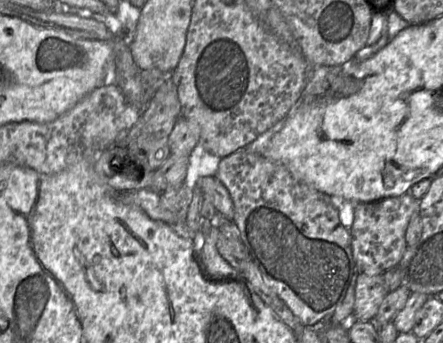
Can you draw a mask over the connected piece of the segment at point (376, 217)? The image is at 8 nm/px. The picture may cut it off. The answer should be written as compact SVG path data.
M410 193L356 203L350 236L357 273L377 275L398 266L408 246L405 239L408 223L414 214L419 214L419 207L420 200Z

